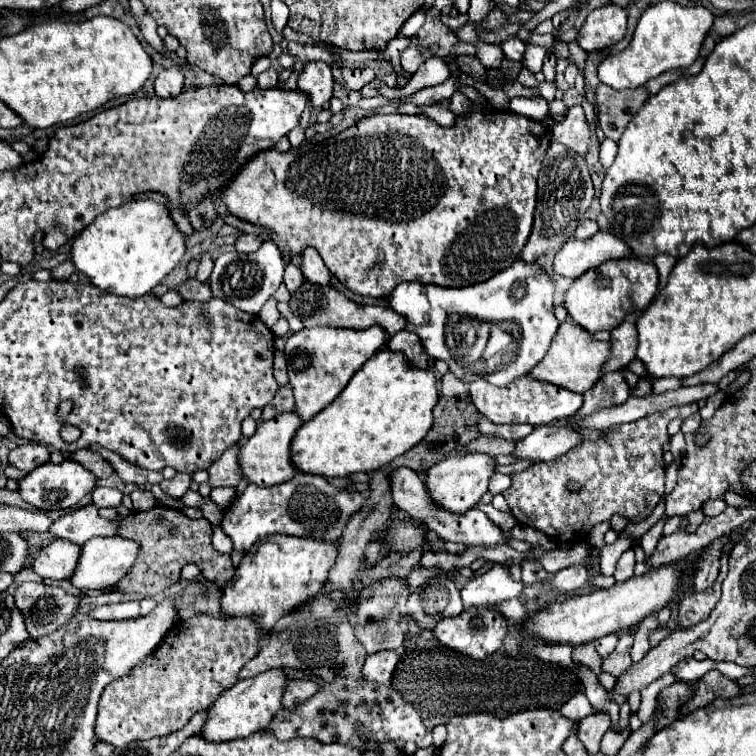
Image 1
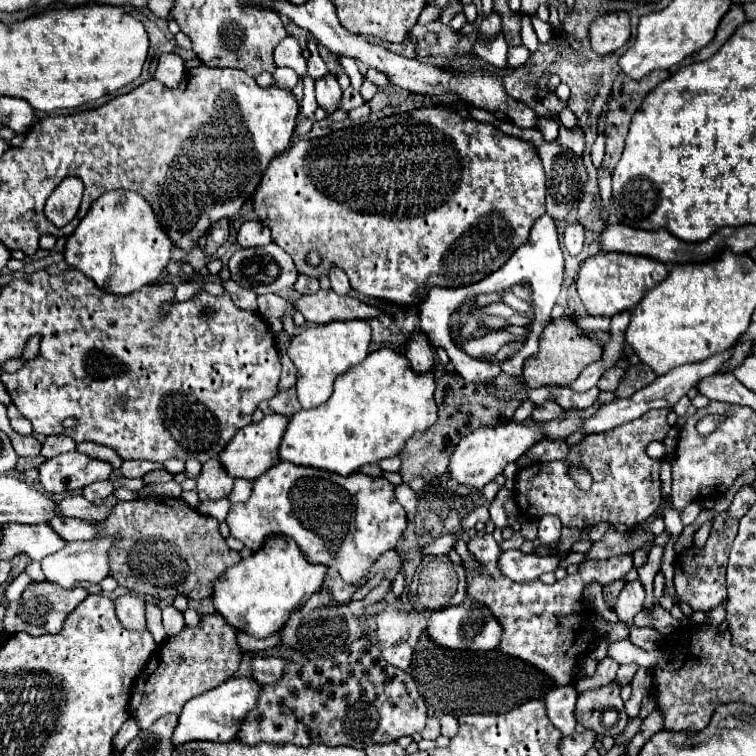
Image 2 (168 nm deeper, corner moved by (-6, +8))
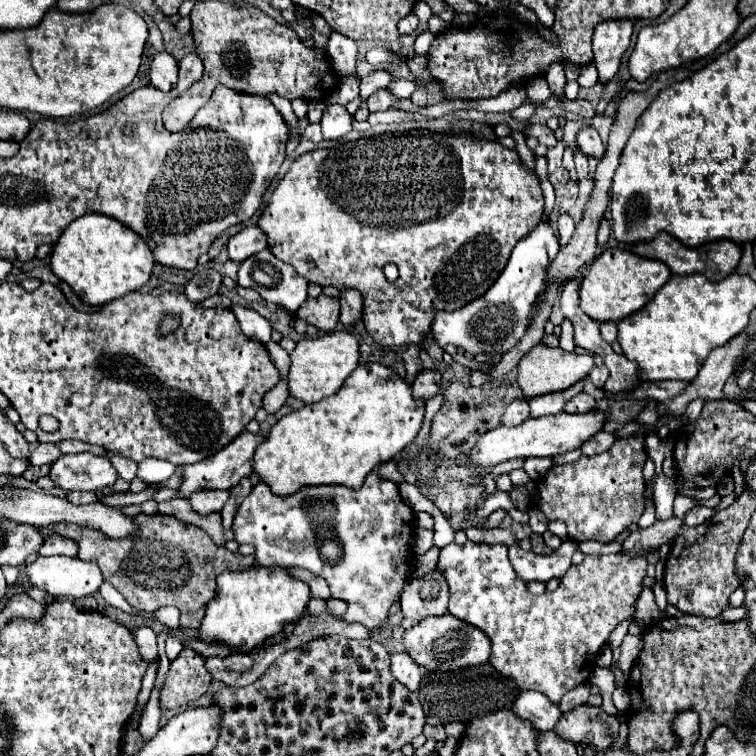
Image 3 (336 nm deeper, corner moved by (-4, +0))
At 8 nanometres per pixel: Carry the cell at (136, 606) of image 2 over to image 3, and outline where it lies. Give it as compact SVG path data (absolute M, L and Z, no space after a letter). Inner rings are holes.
M137 628L133 632L135 642L139 646L139 654L145 662L157 662L159 660L159 652L157 652L157 636L151 628Z

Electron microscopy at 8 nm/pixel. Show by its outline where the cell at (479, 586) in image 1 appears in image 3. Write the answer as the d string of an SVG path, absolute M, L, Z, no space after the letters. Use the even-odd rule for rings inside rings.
M573 540L563 542L553 554L541 556L535 552L525 552L519 544L513 544L509 548L509 560L517 574L529 582L529 580L539 580L547 582L551 578L561 578L567 568L572 565L573 552L577 550L577 544Z

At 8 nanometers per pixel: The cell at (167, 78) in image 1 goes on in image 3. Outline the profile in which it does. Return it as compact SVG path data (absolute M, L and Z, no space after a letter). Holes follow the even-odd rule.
M159 52L149 64L151 84L163 92L169 92L177 84L177 60L169 52Z

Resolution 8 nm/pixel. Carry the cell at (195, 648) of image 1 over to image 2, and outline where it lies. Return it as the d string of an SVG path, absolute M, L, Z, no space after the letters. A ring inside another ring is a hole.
M201 614L199 626L185 626L177 636L169 636L159 644L139 682L131 688L129 712L139 728L147 730L161 716L179 714L187 700L229 680L239 670L241 658L243 650L237 642L237 630L221 614Z

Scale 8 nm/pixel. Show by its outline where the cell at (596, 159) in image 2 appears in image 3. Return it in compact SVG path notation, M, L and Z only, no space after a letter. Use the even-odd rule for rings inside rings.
M563 214L563 216L559 218L559 244L561 244L561 246L567 246L567 242L569 242L571 236L573 236L573 230L575 230L573 218L571 218L569 214Z

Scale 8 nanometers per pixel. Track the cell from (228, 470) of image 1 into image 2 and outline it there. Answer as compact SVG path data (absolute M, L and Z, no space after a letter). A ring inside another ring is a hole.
M219 458L207 460L203 464L201 476L197 478L197 492L201 500L217 500L229 496L233 490L233 478L227 474Z

